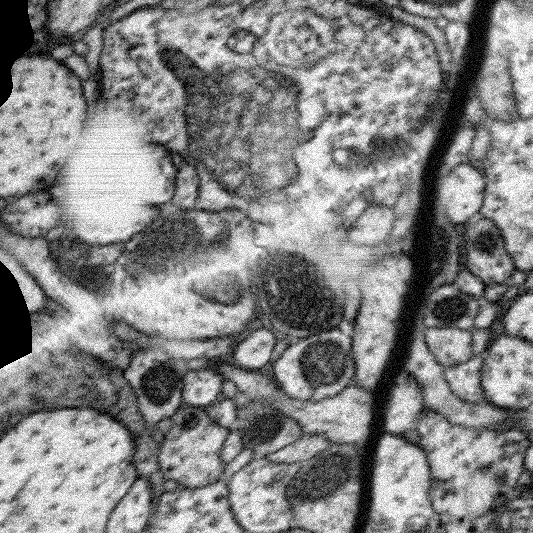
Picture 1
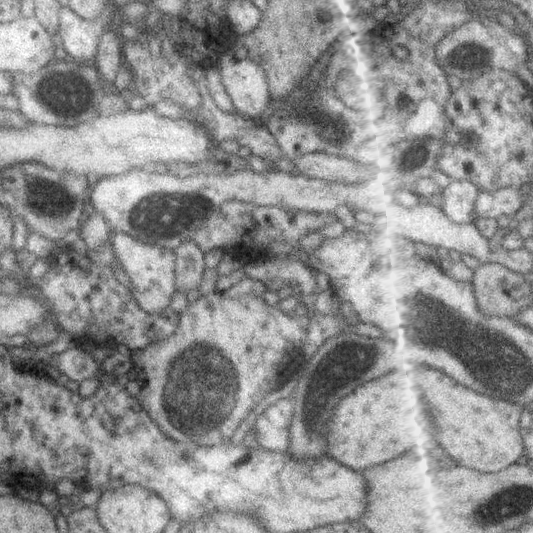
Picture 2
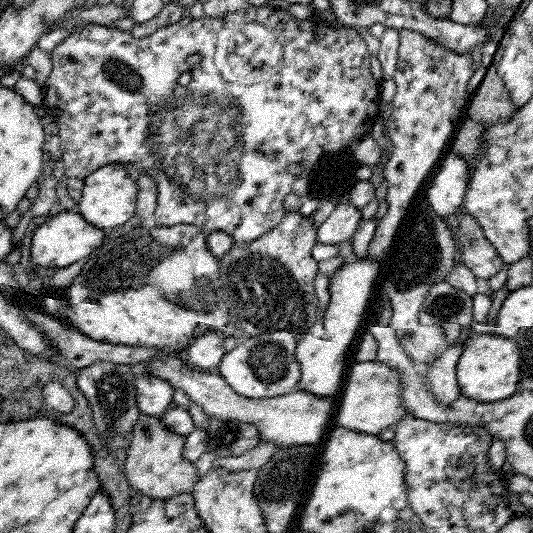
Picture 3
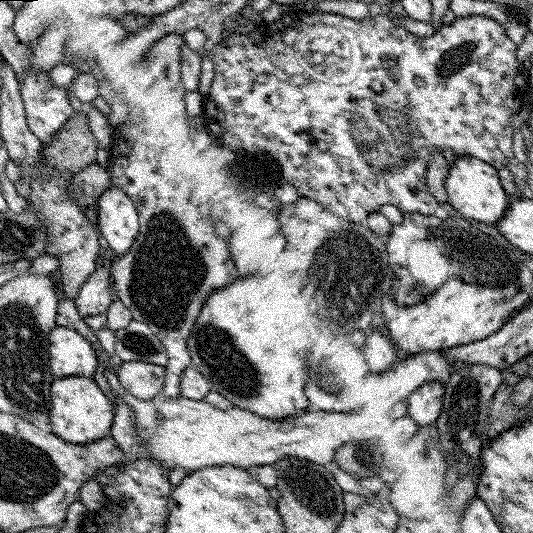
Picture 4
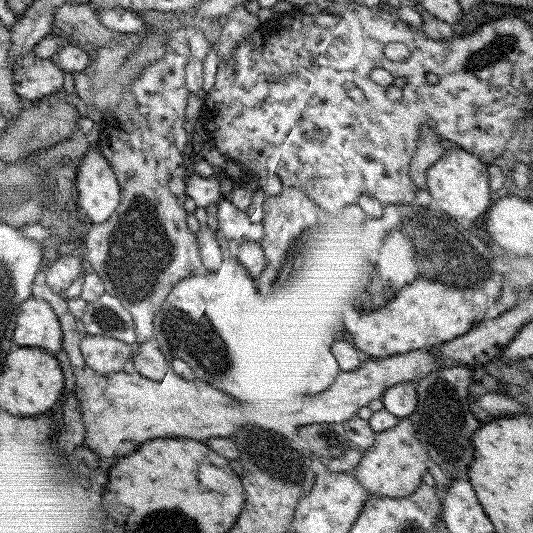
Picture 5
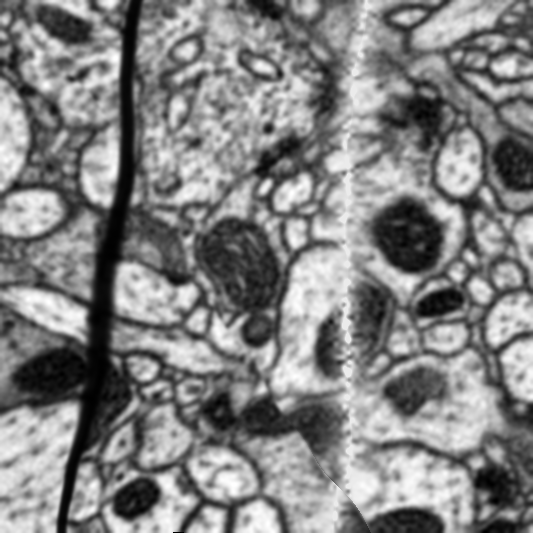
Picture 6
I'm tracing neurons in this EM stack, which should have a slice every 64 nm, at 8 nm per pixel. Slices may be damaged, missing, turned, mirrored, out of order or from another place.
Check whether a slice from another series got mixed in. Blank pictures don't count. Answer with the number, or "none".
2

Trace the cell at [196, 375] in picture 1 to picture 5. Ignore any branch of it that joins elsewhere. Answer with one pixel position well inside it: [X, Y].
[400, 399]

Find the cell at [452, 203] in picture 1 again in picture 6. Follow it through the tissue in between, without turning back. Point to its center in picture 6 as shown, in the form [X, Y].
[460, 166]

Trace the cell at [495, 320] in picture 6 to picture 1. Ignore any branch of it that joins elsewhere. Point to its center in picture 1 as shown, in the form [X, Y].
[530, 320]

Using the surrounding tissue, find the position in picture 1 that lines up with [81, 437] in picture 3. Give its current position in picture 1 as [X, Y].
[123, 428]

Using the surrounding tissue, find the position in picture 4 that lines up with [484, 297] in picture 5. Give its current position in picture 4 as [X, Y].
[516, 296]

